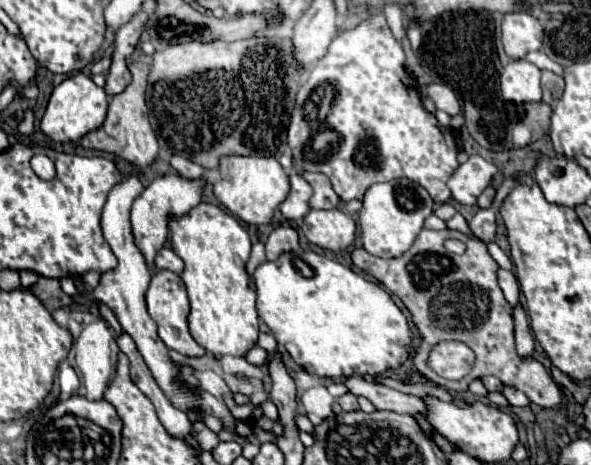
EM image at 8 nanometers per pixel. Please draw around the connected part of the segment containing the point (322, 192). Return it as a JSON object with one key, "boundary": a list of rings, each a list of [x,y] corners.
{"boundary":[[[304,171],[302,177],[312,185],[314,193],[310,197],[310,207],[312,209],[334,209],[340,203],[340,197],[334,193],[330,179],[324,173],[310,173]]]}

